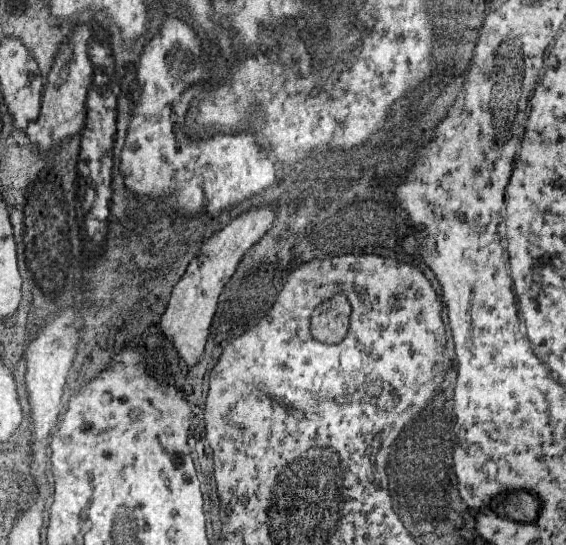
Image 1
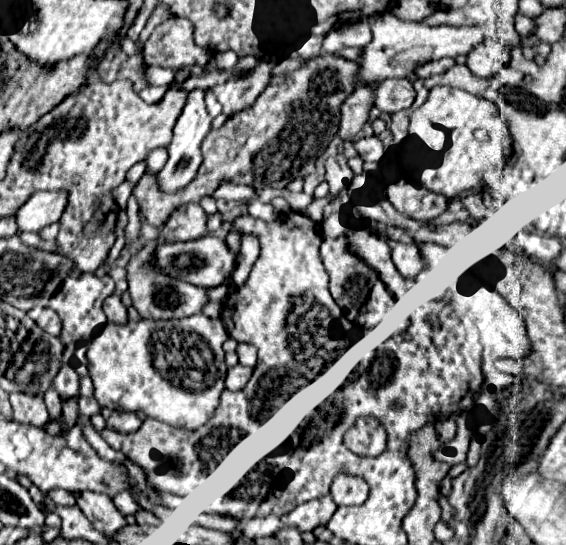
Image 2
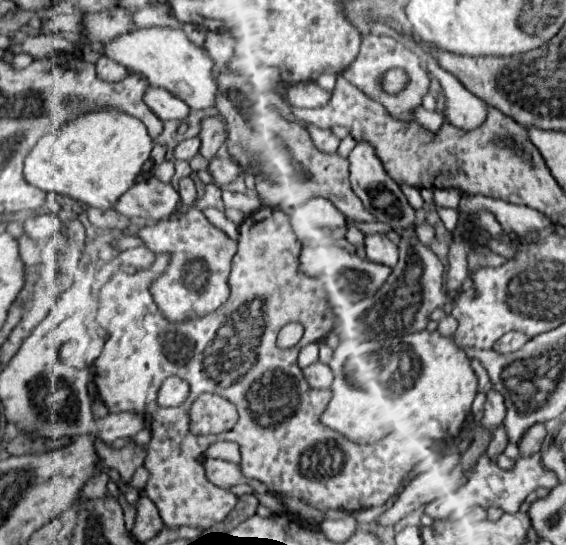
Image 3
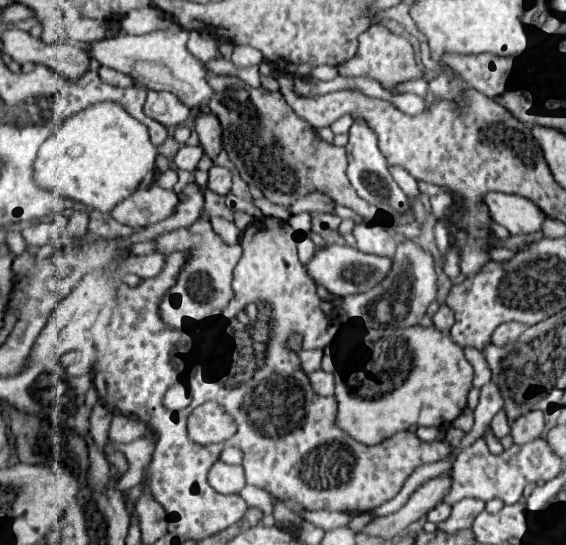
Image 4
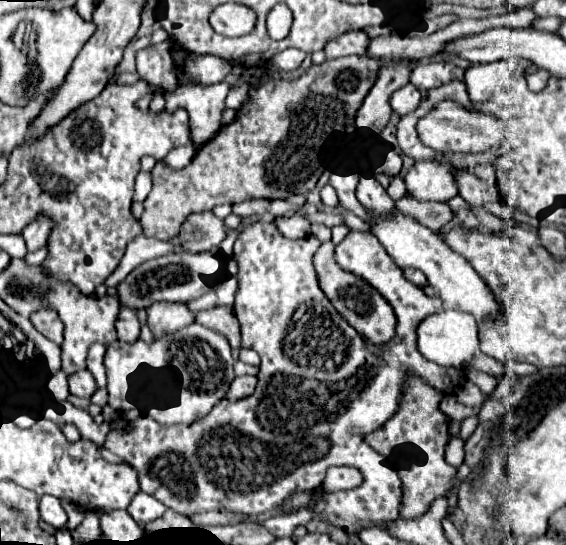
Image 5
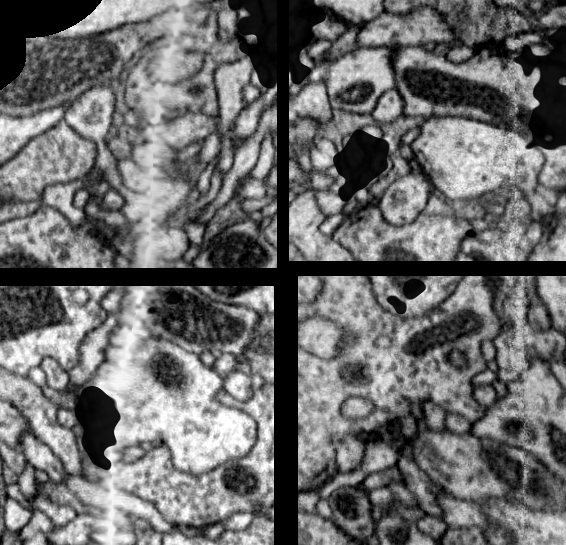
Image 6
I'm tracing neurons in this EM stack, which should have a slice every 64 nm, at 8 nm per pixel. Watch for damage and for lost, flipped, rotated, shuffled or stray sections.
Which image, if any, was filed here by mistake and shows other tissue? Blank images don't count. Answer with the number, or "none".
1

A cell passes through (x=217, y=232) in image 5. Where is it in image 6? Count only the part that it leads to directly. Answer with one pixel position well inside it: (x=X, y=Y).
(x=168, y=242)

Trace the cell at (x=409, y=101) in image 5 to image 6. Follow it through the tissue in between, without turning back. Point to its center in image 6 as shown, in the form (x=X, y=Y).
(x=390, y=108)

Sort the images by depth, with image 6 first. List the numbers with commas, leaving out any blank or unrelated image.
6, 3, 4, 2, 5

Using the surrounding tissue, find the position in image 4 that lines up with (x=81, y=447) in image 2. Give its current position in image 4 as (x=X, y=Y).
(x=476, y=456)

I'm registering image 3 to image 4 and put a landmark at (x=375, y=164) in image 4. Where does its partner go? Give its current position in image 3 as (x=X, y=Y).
(x=378, y=171)

